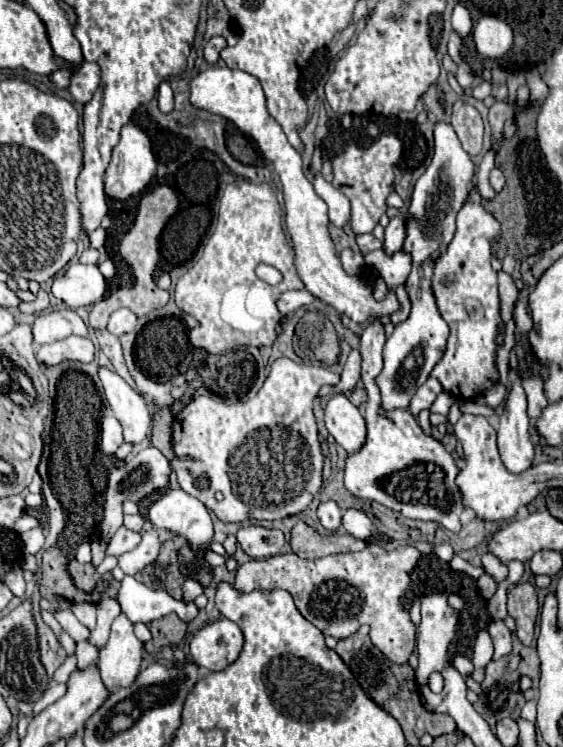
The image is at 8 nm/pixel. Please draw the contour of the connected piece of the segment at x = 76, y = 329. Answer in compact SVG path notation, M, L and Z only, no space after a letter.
M66 308L66 310L52 310L36 316L32 324L32 334L36 344L48 344L48 342L62 340L70 334L88 338L88 328L84 320L76 314L76 310Z

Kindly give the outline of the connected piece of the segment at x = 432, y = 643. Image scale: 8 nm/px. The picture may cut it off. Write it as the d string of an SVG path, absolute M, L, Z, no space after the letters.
M442 594L422 596L422 620L416 634L418 668L416 680L424 686L434 672L442 672L448 658L448 644L454 638L458 618Z

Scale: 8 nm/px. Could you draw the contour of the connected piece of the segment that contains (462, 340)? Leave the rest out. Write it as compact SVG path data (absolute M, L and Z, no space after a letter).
M472 188L468 202L456 216L456 234L446 252L436 258L432 270L432 294L440 316L450 326L450 336L444 358L436 364L430 376L442 384L442 390L458 400L476 398L500 380L494 360L500 350L496 338L500 334L502 320L496 272L490 266L490 240L496 238L496 232L500 232L500 224L480 208L480 192L478 188Z

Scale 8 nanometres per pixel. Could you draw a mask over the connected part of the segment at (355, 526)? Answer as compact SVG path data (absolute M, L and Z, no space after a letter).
M356 508L344 510L342 526L348 534L352 534L354 538L360 538L360 540L366 540L372 532L372 520L366 516L366 512L356 510Z

